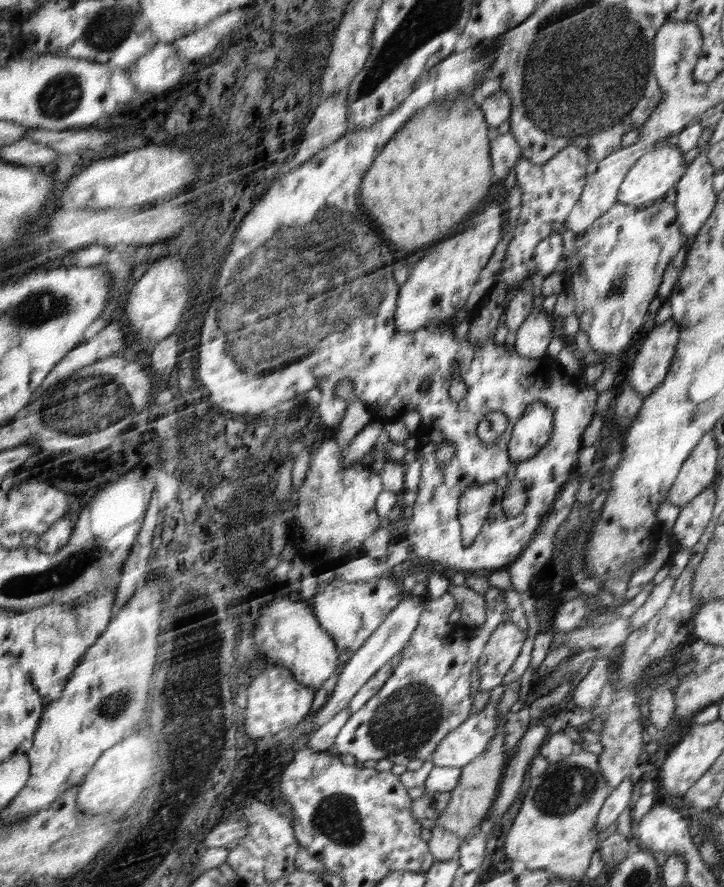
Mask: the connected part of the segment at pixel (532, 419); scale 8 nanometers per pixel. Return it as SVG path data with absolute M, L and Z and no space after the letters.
M532 403L515 424L510 444L508 444L510 459L522 462L532 458L549 443L554 428L552 410L544 403Z

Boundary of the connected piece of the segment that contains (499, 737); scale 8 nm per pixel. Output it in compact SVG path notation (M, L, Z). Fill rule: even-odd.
M520 680L512 685L504 686L504 694L497 708L497 719L499 720L499 732L491 740L491 746L479 755L478 758L468 763L462 768L462 778L459 779L459 785L450 792L451 799L444 812L436 818L438 826L444 830L449 830L457 834L461 840L466 838L467 834L484 822L484 818L489 813L498 788L500 788L501 778L507 764L507 758L504 756L504 729L505 722L510 714L510 707L518 701L518 691L520 690Z

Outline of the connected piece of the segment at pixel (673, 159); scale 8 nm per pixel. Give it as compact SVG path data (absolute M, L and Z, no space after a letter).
M664 144L652 149L636 160L632 169L626 174L617 199L624 204L632 203L634 207L656 204L657 200L664 199L666 192L675 186L684 168L687 166L684 164L683 153L675 144Z

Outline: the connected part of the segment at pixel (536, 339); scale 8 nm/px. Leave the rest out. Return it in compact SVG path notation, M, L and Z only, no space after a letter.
M534 307L517 329L515 351L528 358L547 358L547 348L554 337L552 321L551 313L542 307Z

